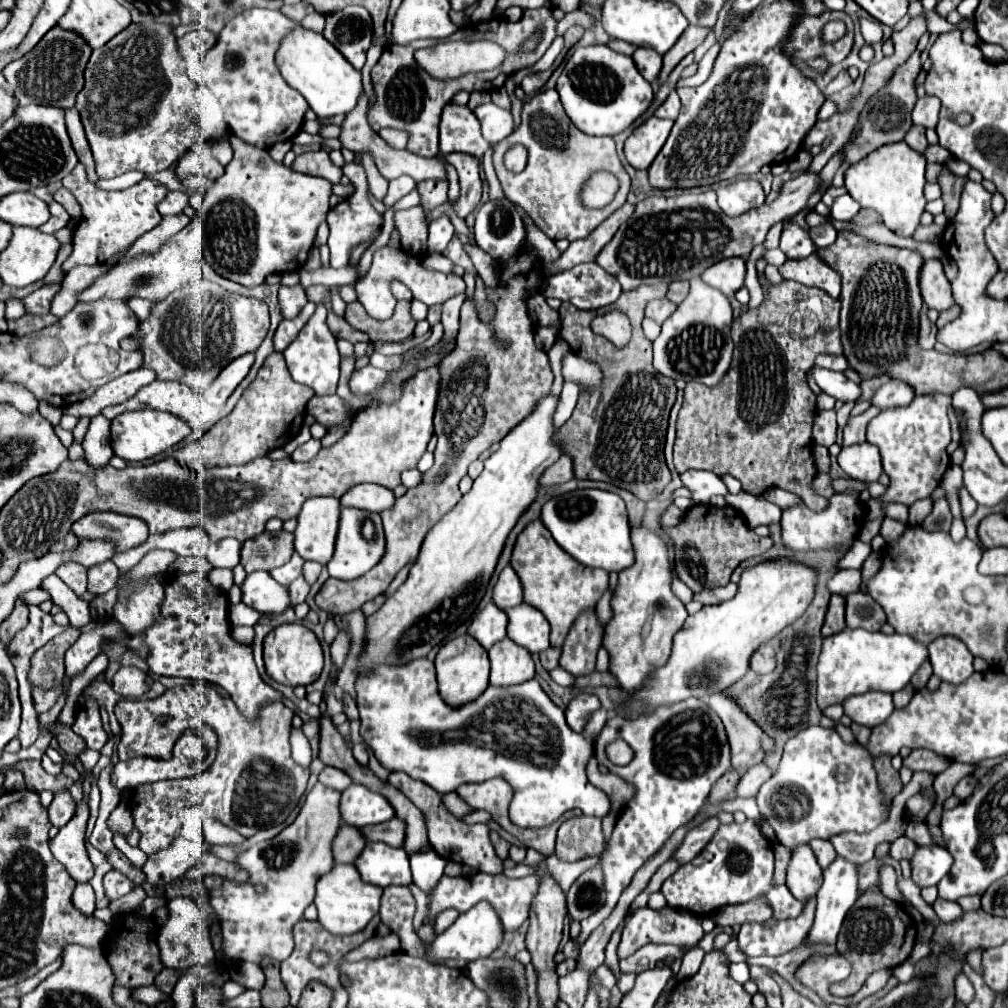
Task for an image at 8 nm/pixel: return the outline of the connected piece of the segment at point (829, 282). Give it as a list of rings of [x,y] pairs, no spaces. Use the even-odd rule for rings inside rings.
[[[808,256],[802,260],[786,260],[780,266],[780,274],[786,280],[800,282],[804,286],[816,286],[828,292],[832,298],[840,296],[840,274],[826,266],[818,256]]]

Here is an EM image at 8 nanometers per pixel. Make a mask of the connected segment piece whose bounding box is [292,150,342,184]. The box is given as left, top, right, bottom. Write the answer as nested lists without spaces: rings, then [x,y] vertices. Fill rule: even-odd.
[[[318,150],[318,152],[306,152],[296,156],[292,170],[308,174],[308,176],[320,176],[330,180],[332,184],[338,184],[342,178],[342,170],[338,166],[332,164],[332,160],[328,158],[328,152]]]

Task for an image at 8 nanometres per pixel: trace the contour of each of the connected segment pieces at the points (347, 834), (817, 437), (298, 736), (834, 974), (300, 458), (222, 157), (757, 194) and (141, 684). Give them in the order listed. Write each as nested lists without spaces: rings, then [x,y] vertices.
[[[342,824],[334,842],[332,842],[334,862],[336,864],[354,864],[354,860],[360,856],[364,846],[366,846],[364,836],[356,828]]]
[[[822,410],[816,414],[812,438],[816,444],[830,448],[836,442],[836,412],[834,410]]]
[[[292,726],[290,744],[292,744],[292,758],[294,758],[300,766],[310,766],[312,750],[310,750],[310,744],[308,744],[308,740],[306,740],[306,736],[302,734],[300,728],[294,728],[294,726]]]
[[[834,954],[828,958],[812,958],[804,966],[800,966],[796,976],[804,986],[818,992],[826,1002],[848,1006],[848,998],[844,1000],[830,994],[830,984],[838,980],[846,980],[850,972],[852,972],[852,966],[848,964],[848,960],[844,960],[844,956],[840,954]]]
[[[310,438],[308,442],[300,444],[300,446],[294,450],[292,460],[294,460],[294,462],[308,462],[308,460],[312,460],[312,458],[318,454],[318,450],[320,450],[320,440]]]
[[[222,140],[222,142],[216,142],[212,146],[212,156],[222,164],[226,166],[230,160],[232,160],[232,146],[228,140]]]
[[[754,178],[736,180],[728,186],[720,186],[716,192],[718,192],[718,206],[728,216],[740,216],[750,208],[764,204],[764,190],[760,182]]]
[[[132,666],[120,668],[114,676],[112,688],[122,696],[142,696],[148,690],[146,672],[138,670],[138,668],[132,668]]]

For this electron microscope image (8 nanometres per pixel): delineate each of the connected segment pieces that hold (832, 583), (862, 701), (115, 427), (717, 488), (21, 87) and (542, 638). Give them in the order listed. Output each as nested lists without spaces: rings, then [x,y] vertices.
[[[840,570],[834,574],[832,580],[828,580],[828,588],[832,594],[848,596],[852,592],[860,590],[860,570]]]
[[[868,692],[868,694],[858,694],[850,696],[844,700],[844,714],[850,716],[856,724],[874,728],[882,724],[892,712],[892,694],[888,692]]]
[[[136,410],[136,412],[124,412],[120,416],[116,416],[110,422],[110,438],[112,438],[112,450],[116,456],[124,458],[126,462],[134,462],[134,460],[148,460],[168,448],[172,448],[174,444],[178,444],[180,440],[184,440],[190,434],[190,428],[184,424],[184,420],[180,420],[178,416],[172,416],[170,412],[156,412],[156,410]]]
[[[686,470],[680,474],[680,480],[692,492],[694,504],[704,504],[704,498],[712,498],[714,494],[728,494],[724,482],[706,470]]]
[[[54,28],[40,40],[40,44],[36,44],[32,52],[28,52],[28,56],[24,56],[24,60],[8,64],[8,68],[4,68],[4,76],[8,84],[12,84],[14,98],[20,106],[46,104],[56,108],[72,108],[84,86],[84,66],[90,52],[92,50],[78,36],[72,36],[72,32],[58,32],[58,28]]]
[[[518,604],[514,608],[506,608],[510,618],[508,622],[508,638],[516,644],[528,648],[532,654],[538,654],[550,646],[550,624],[548,620],[530,604]]]

